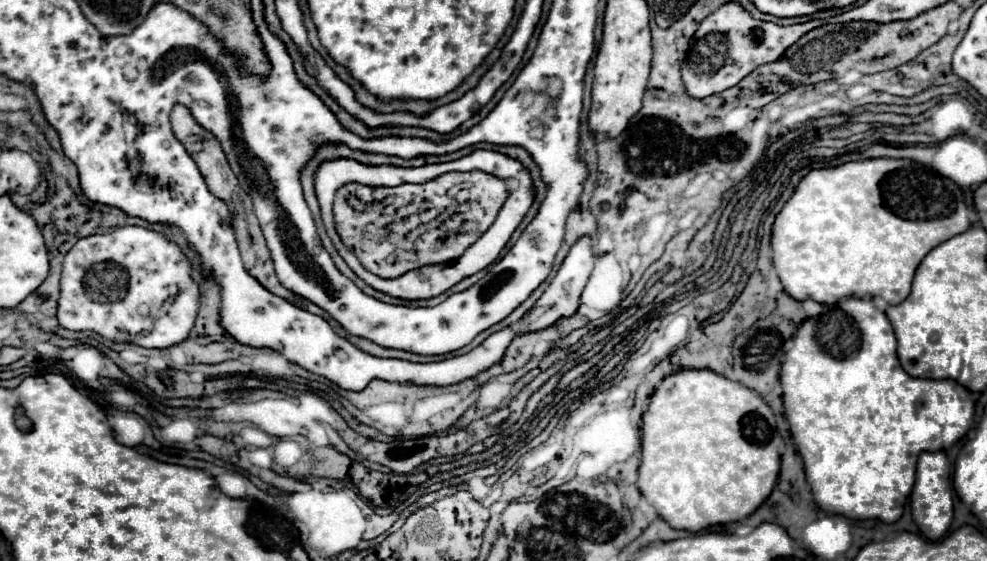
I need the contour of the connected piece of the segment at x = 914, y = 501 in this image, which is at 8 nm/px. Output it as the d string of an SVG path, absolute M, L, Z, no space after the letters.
M923 452L917 462L917 480L911 492L911 514L921 534L929 540L939 540L953 518L953 502L951 502L951 466L943 452Z

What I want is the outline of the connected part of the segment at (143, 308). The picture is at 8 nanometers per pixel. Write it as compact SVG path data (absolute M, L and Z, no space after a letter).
M125 226L125 228L115 228L109 234L93 234L87 238L81 238L65 256L63 260L63 274L61 274L61 298L59 298L59 310L57 310L57 320L63 328L67 330L91 330L97 332L99 336L113 340L113 342L131 342L143 348L171 348L187 338L191 328L195 326L197 312L199 312L199 284L191 276L191 262L187 256L181 252L181 248L171 242L163 232L155 232L149 228L139 228L139 226Z

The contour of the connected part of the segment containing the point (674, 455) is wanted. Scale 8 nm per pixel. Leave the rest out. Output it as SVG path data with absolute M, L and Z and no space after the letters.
M679 370L679 372L673 372L661 380L661 384L655 388L655 392L649 398L647 412L643 414L643 432L641 432L643 458L641 458L641 466L639 466L641 480L637 480L637 488L647 498L647 502L657 510L657 514L673 528L699 532L707 526L737 522L737 520L751 516L771 494L771 490L777 482L777 476L779 476L779 444L781 444L781 436L775 426L775 416L773 416L769 404L759 394L755 394L751 388L747 388L739 382L727 380L725 376L721 376L713 370Z

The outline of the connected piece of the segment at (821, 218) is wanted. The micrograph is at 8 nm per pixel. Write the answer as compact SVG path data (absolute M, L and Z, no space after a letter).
M869 158L869 160L857 160L857 162L847 162L841 166L833 166L833 168L819 168L819 170L811 170L807 172L795 192L791 194L791 198L785 202L783 210L777 214L775 224L773 224L773 234L771 234L771 248L773 248L773 268L777 270L777 276L783 284L783 290L803 302L803 300L815 300L819 304L835 304L839 298L845 296L855 296L855 298L865 298L865 296L881 296L885 298L889 304L901 304L909 292L911 292L911 282L915 276L915 270L919 266L919 262L925 258L925 254L929 250L933 250L935 246L939 246L941 242L965 232L971 226L969 220L969 208L965 204L963 192L957 184L953 184L949 178L941 178L935 176L931 172L933 168L923 166L923 164L915 164L911 160L897 160L897 158Z

